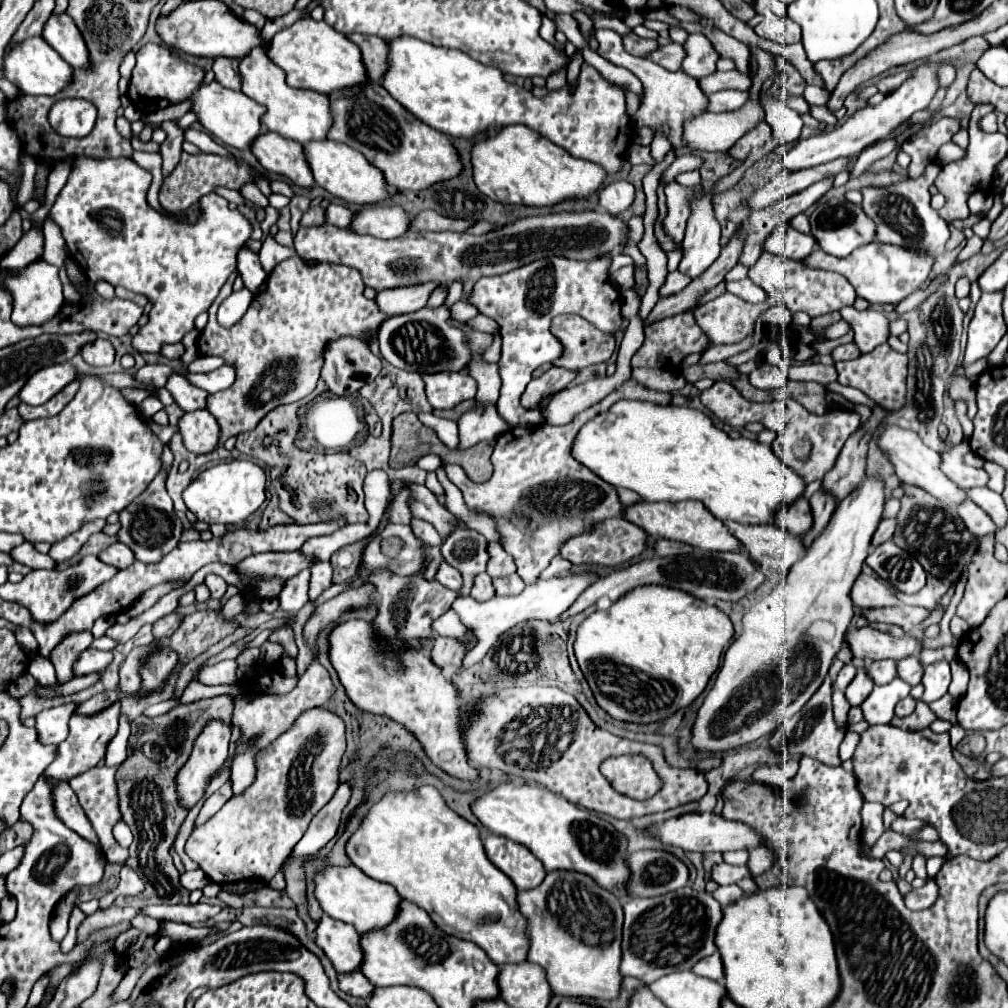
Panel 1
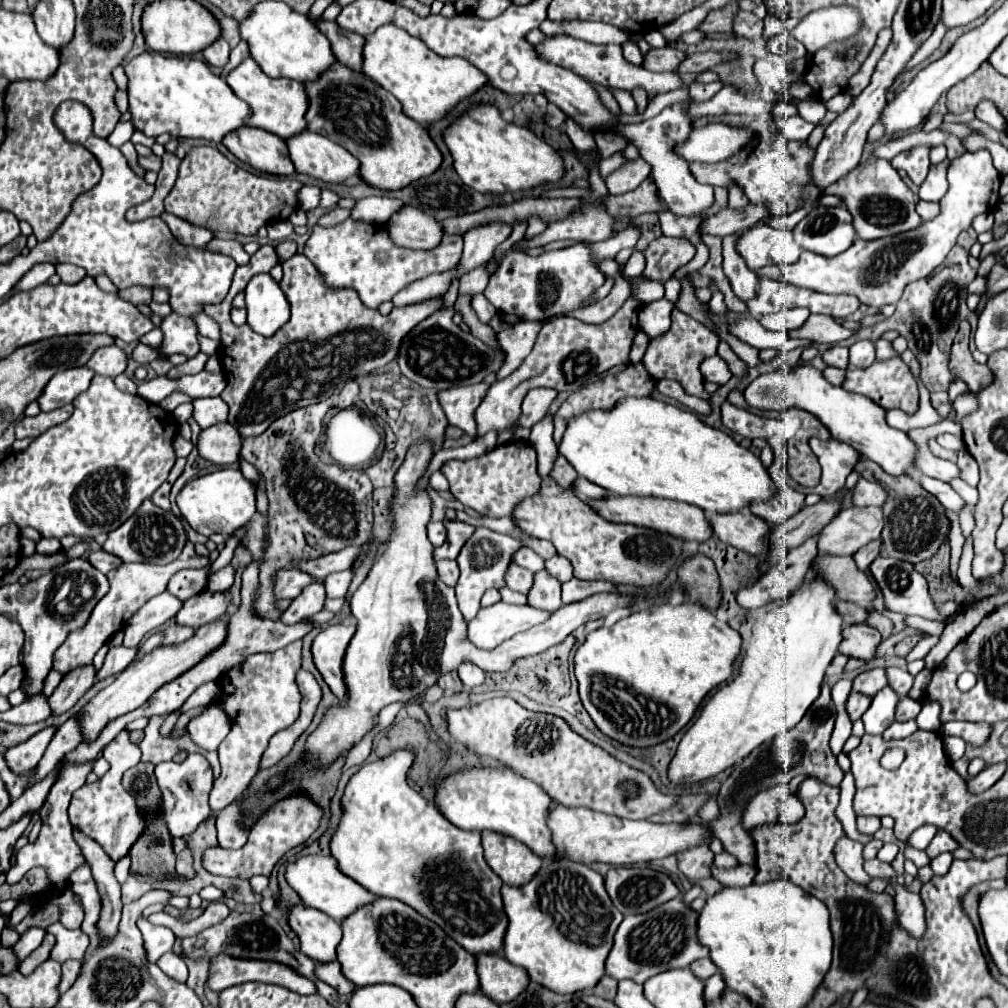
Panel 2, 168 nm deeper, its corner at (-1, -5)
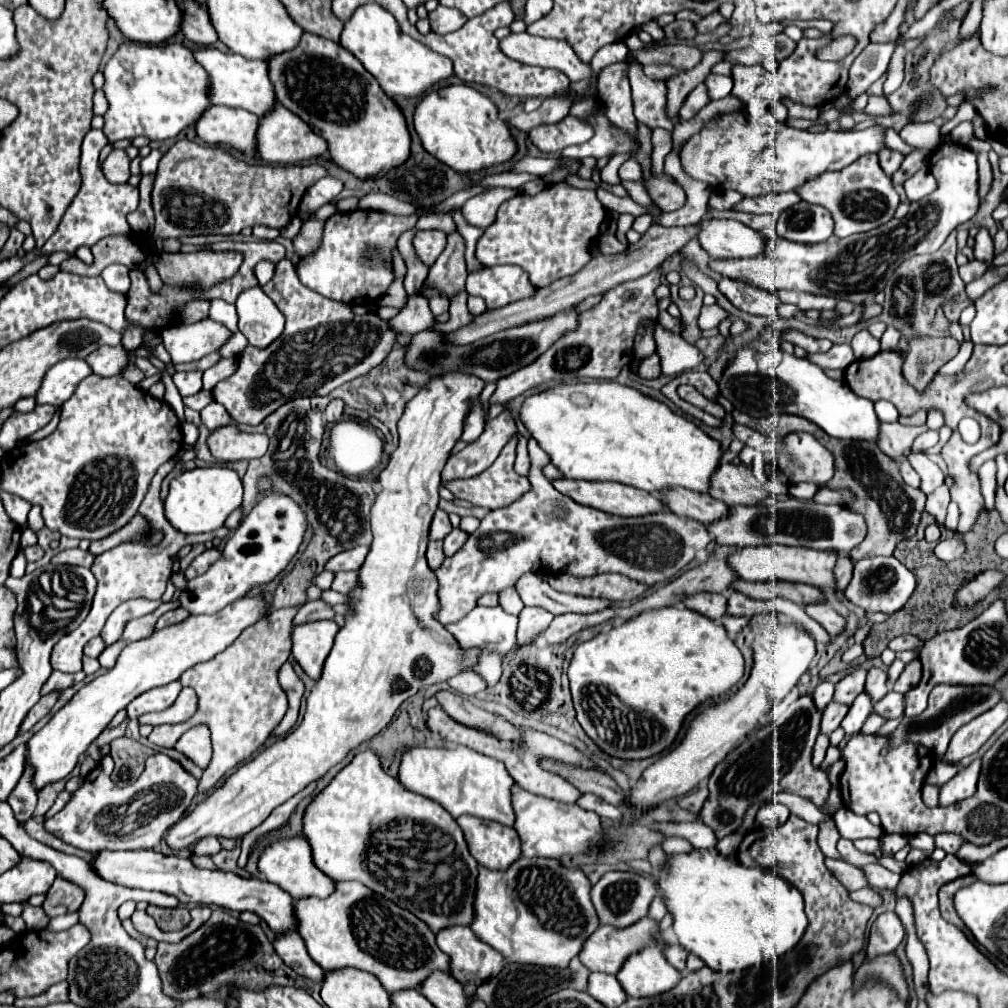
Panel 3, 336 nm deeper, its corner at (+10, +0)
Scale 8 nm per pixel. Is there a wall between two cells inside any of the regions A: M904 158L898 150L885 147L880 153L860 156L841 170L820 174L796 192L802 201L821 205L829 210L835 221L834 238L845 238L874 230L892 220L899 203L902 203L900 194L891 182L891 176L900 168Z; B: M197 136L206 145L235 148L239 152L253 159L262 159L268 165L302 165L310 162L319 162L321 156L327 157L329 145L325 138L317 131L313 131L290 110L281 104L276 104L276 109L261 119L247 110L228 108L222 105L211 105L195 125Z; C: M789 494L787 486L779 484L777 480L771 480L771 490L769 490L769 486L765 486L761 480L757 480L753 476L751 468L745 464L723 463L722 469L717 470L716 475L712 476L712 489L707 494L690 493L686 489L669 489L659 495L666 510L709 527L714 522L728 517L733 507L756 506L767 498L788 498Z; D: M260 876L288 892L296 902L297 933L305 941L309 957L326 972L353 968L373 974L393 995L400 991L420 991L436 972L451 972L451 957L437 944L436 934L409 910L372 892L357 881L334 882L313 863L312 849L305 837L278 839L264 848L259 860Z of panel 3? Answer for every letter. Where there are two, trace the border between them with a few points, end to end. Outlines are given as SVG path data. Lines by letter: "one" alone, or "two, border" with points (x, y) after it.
A: two, border (878, 153), (878, 163), (890, 177)
B: two, border (260, 119), (256, 129), (256, 147), (261, 158)
C: two, border (707, 493), (719, 500), (731, 507)
D: two, border (336, 882), (334, 891), (324, 898), (311, 896), (296, 900)

